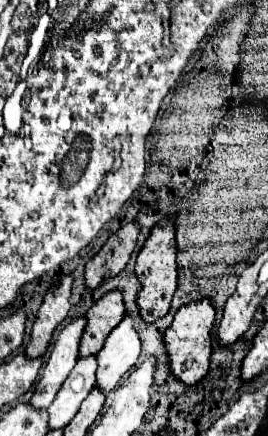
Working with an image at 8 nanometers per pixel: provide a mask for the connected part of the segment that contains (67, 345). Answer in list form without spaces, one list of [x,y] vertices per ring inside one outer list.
[[[76,317],[68,325],[64,325],[62,331],[58,333],[50,359],[30,399],[34,407],[46,409],[54,401],[60,385],[64,383],[72,367],[76,365],[78,353],[80,353],[80,335],[84,333],[84,323],[88,323],[86,317]]]

